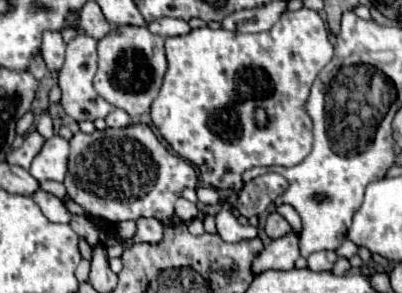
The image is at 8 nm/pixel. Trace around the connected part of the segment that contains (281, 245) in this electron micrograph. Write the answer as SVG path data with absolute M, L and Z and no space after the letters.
M290 231L284 237L270 241L270 245L264 247L264 251L254 259L252 271L258 275L268 269L292 269L296 259L300 257L298 239L300 235L296 231Z

